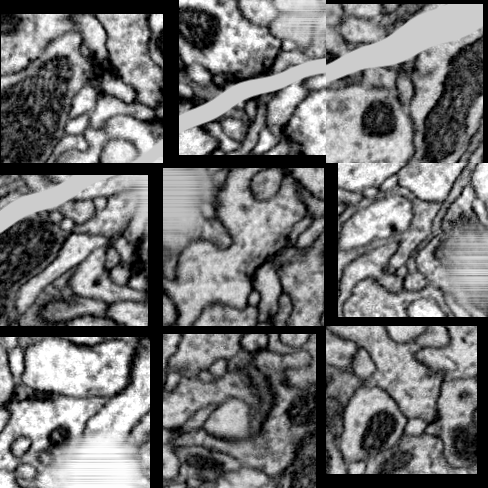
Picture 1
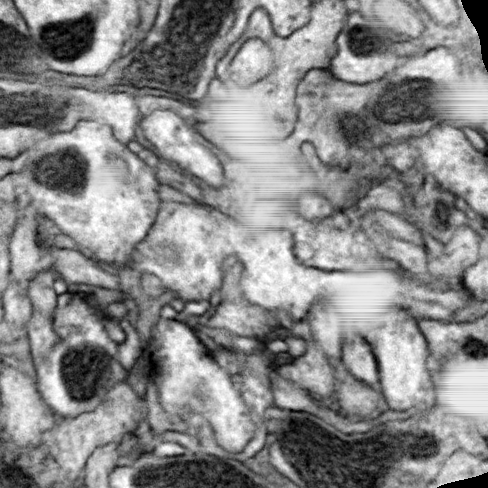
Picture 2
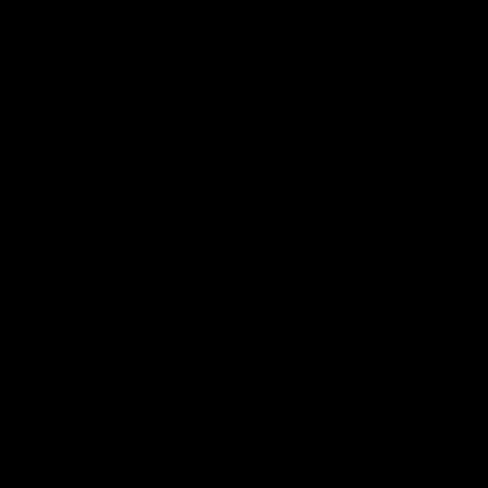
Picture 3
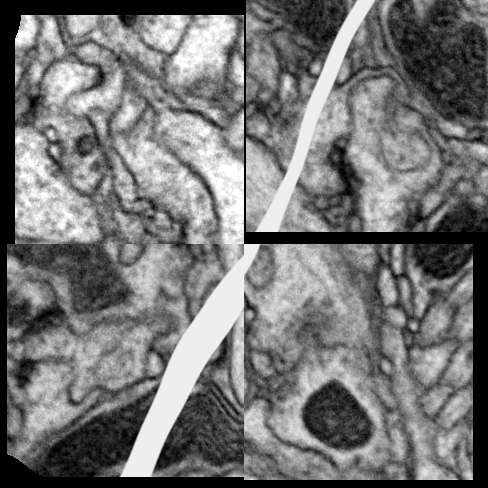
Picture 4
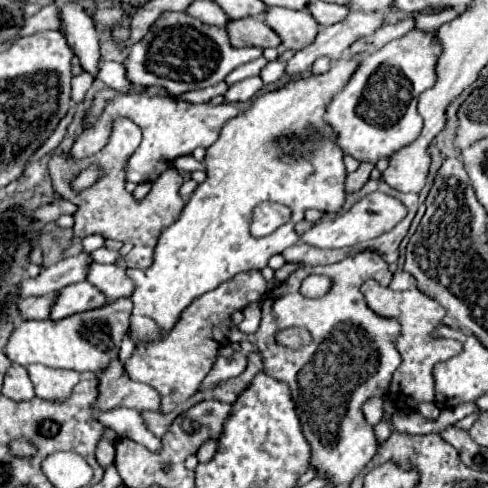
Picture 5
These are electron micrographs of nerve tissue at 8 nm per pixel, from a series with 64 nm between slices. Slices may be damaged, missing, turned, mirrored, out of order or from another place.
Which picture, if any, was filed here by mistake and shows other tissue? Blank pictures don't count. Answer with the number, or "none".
none

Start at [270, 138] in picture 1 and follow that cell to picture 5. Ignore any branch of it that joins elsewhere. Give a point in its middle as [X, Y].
[172, 127]

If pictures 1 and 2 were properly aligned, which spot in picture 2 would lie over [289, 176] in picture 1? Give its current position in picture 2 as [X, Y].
[152, 235]

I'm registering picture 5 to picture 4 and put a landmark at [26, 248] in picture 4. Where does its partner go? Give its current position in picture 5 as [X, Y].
[329, 437]

